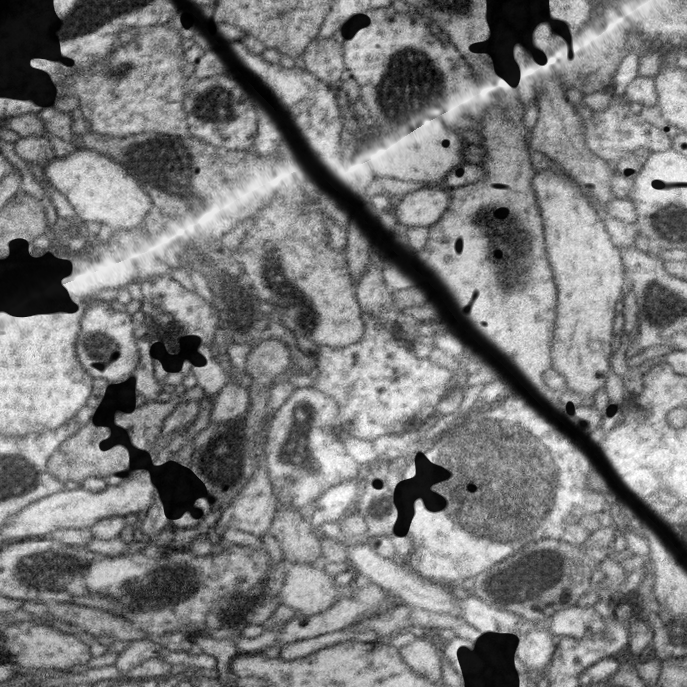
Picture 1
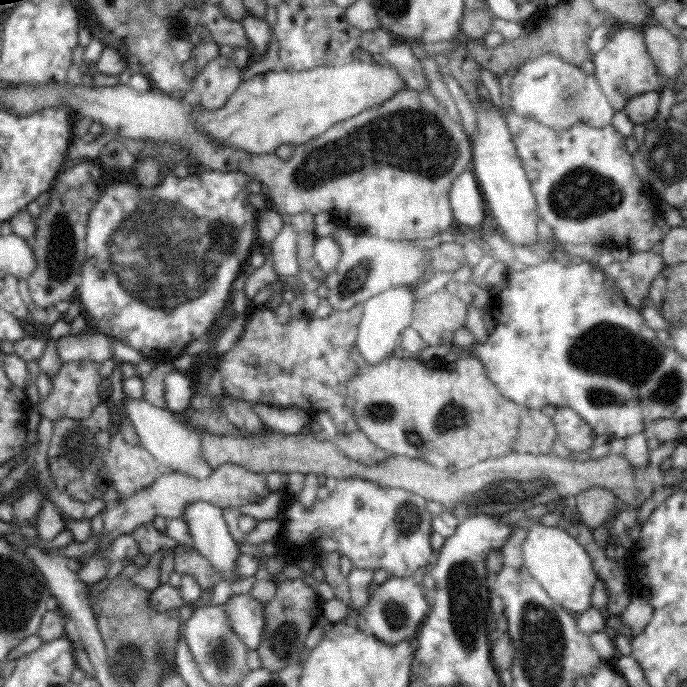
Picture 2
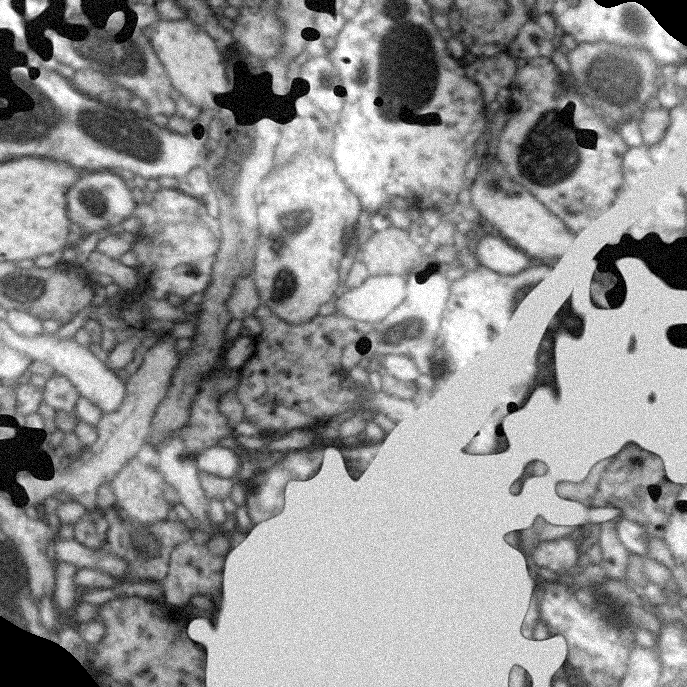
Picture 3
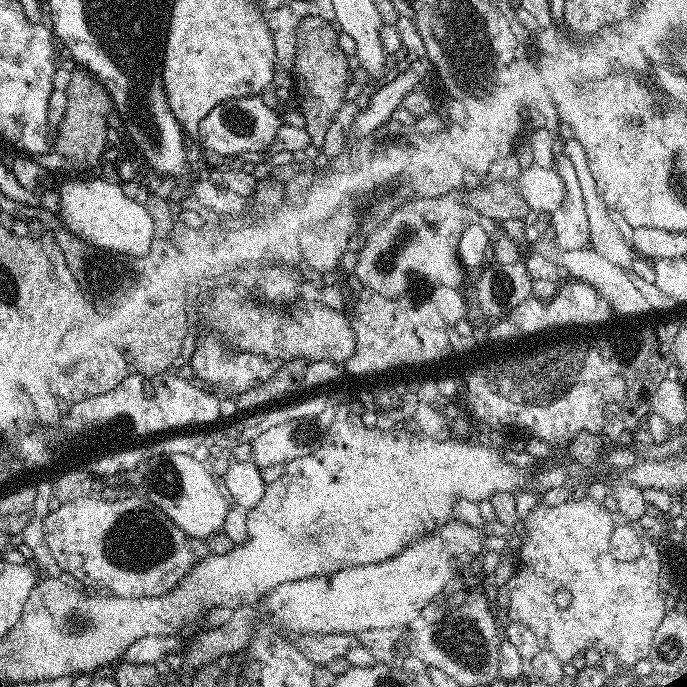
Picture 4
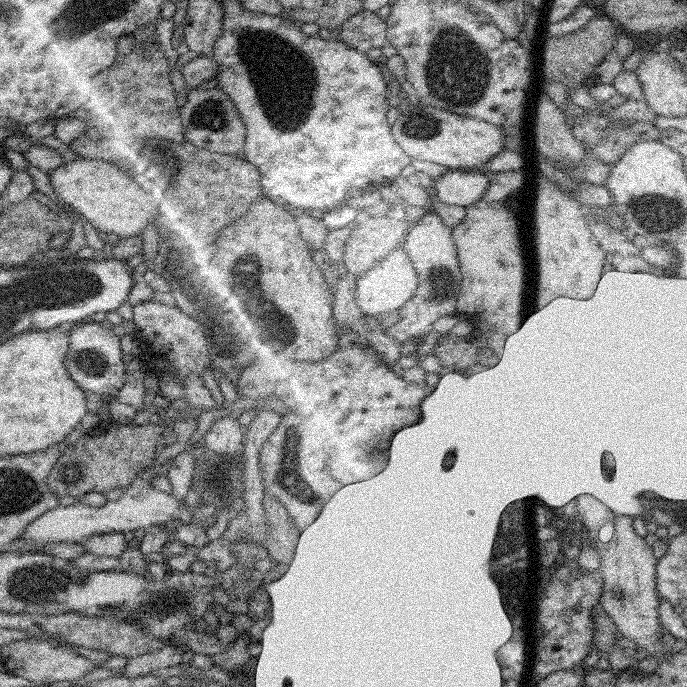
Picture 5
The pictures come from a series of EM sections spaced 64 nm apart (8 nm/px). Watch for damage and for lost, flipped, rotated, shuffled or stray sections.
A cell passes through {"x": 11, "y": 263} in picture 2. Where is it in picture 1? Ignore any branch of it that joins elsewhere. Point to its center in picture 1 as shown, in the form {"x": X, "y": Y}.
{"x": 537, "y": 649}

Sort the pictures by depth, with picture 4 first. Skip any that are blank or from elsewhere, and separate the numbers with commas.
4, 1, 5, 3, 2

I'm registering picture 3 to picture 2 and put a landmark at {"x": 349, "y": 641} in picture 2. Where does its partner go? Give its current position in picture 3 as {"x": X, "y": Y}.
{"x": 49, "y": 229}

